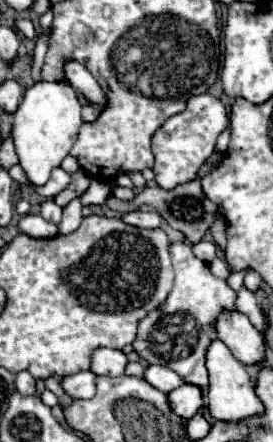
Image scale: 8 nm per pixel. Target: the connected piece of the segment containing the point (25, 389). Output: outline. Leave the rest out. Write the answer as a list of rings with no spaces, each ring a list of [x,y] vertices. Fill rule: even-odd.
[[[22,371],[16,375],[16,391],[20,395],[34,395],[36,391],[36,381],[28,371]]]

